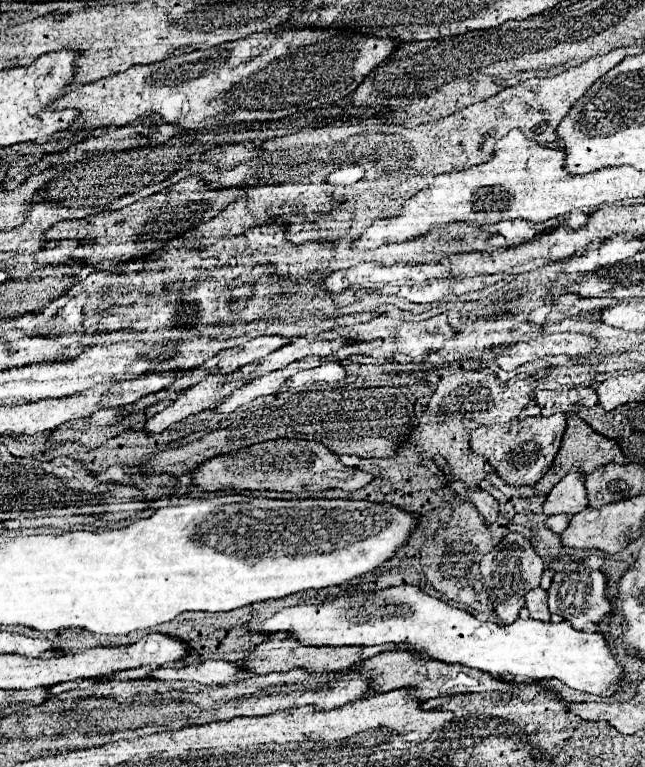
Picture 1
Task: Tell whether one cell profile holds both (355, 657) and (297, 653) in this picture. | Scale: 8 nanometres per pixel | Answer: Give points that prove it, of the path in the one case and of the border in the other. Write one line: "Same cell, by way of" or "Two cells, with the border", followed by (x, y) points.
Same cell, by way of (326, 658)

